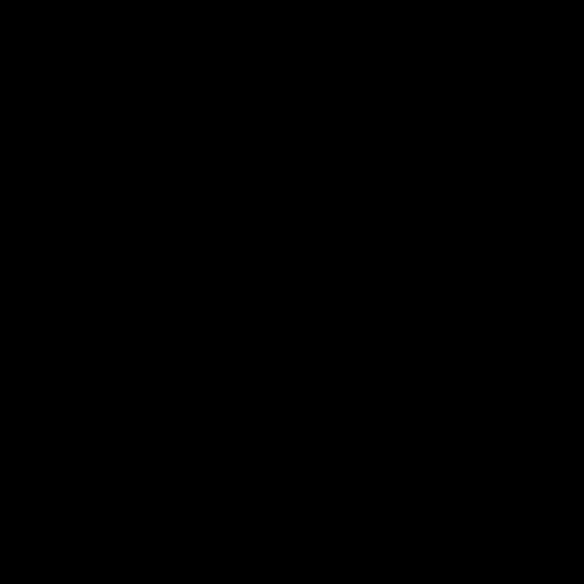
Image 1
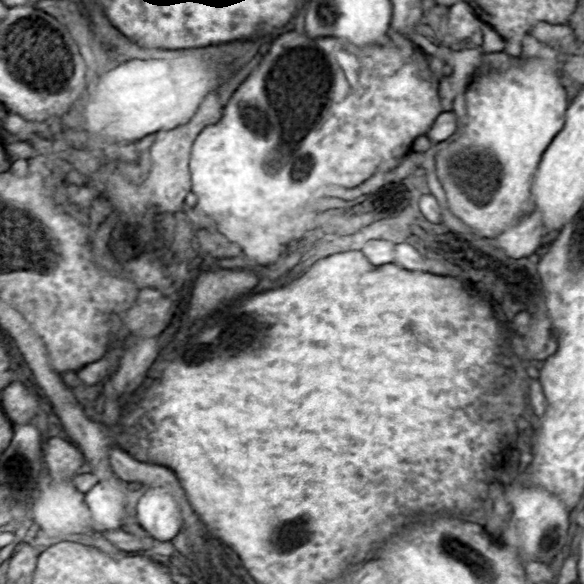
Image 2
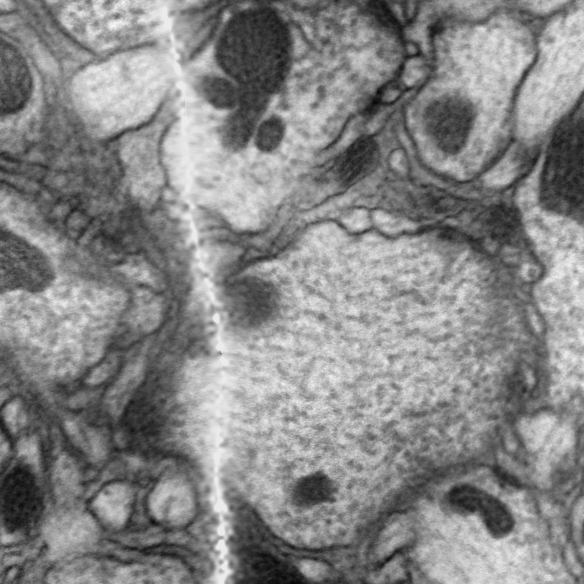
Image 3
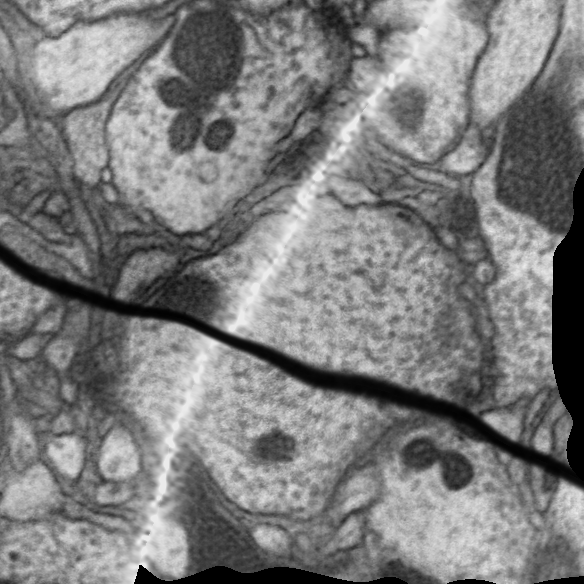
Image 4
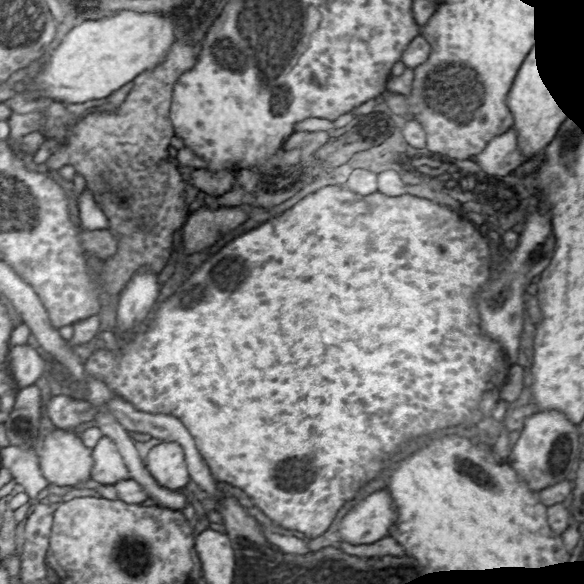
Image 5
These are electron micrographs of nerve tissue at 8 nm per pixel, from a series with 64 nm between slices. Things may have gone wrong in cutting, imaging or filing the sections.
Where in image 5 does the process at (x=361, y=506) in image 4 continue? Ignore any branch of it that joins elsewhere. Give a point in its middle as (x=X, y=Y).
(x=369, y=521)

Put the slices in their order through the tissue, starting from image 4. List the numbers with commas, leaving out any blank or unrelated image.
4, 3, 2, 5

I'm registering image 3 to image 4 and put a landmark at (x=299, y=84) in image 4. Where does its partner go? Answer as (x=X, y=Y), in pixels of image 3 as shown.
(x=349, y=84)

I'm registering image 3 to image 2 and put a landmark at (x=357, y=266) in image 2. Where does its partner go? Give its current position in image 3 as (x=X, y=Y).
(x=335, y=236)

